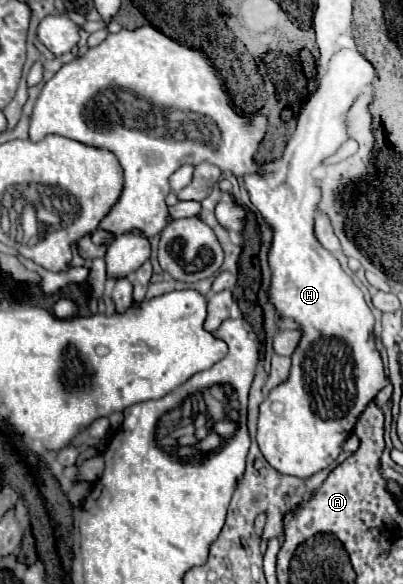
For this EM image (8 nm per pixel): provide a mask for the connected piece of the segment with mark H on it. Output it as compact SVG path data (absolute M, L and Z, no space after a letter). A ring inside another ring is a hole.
M356 48L338 50L330 58L328 70L320 78L318 88L310 94L308 102L304 104L298 116L298 126L290 142L286 144L282 158L262 164L260 174L244 176L252 204L274 230L274 242L268 254L272 266L270 298L282 318L292 318L302 326L300 344L292 354L292 372L288 382L276 386L260 404L256 440L266 460L278 472L292 474L298 478L310 478L338 458L346 438L352 434L352 428L364 412L366 404L386 384L382 358L374 344L374 316L368 304L364 302L362 290L342 270L340 262L318 242L314 232L314 216L320 204L320 184L312 176L312 170L322 166L324 160L336 154L336 150L348 140L348 112L360 94L370 94L370 97L373 97L374 80L376 68L364 54L360 54Z

